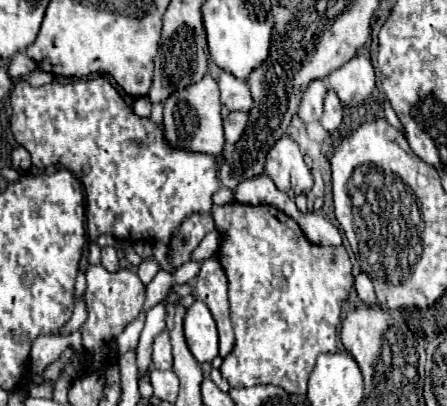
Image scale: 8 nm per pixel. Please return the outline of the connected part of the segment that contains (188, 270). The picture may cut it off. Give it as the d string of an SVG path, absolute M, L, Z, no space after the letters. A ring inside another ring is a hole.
M184 262L174 272L174 282L176 284L186 284L186 282L190 282L198 274L198 270L200 270L200 262Z

